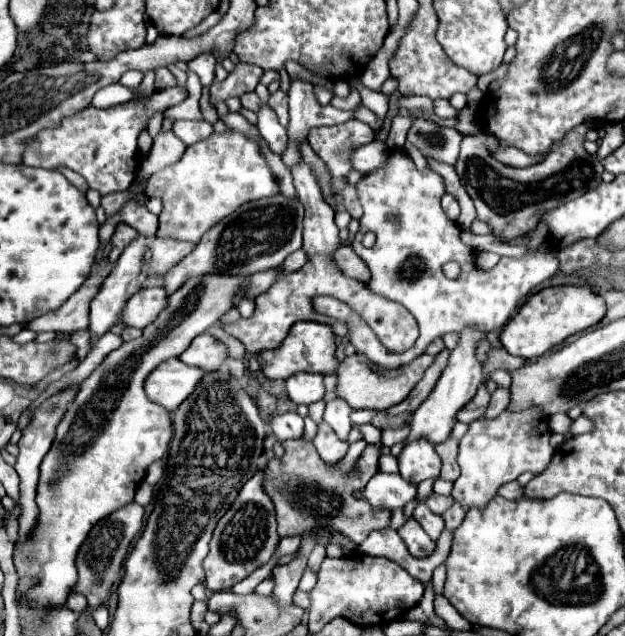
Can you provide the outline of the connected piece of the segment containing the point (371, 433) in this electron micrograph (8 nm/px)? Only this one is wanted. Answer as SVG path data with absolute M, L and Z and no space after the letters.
M365 424L365 426L357 426L363 432L363 438L367 444L373 446L381 446L381 430L377 430L373 424Z

